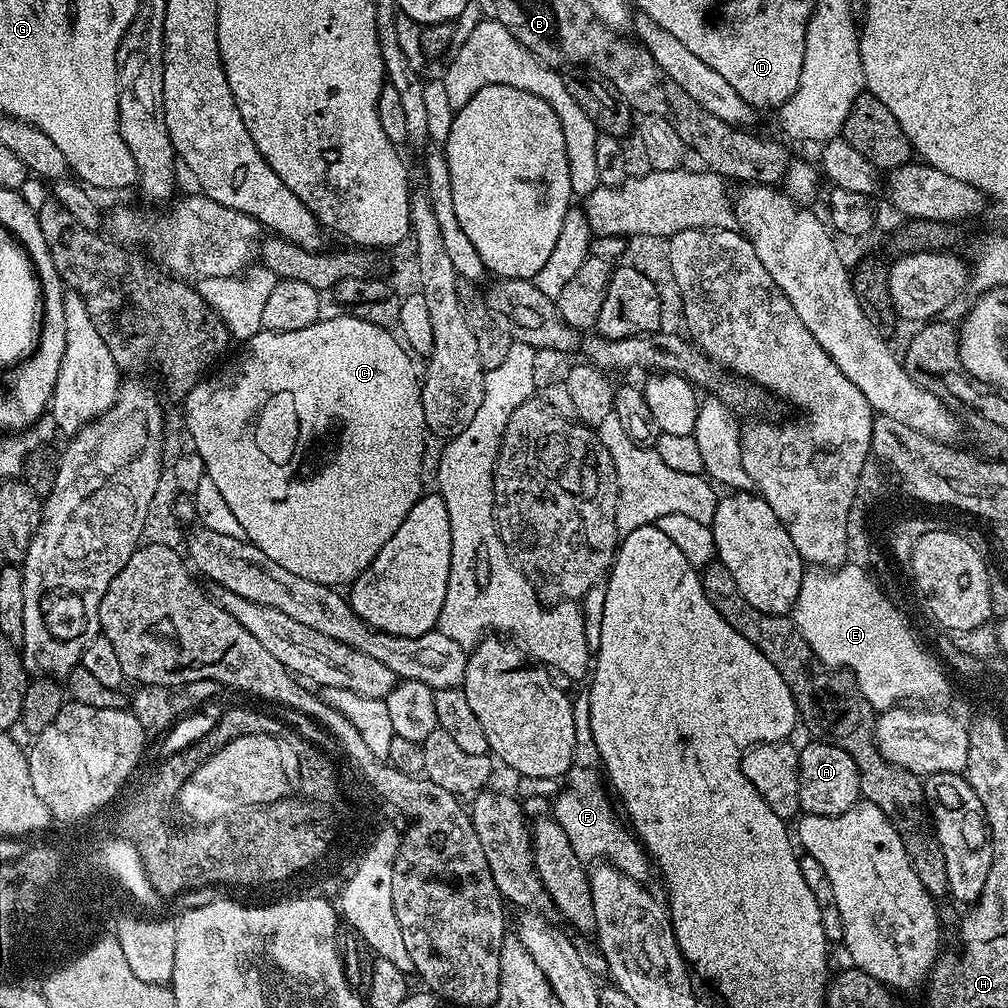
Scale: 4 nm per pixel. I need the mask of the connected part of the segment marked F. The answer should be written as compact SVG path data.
M580 694L580 697L575 697L572 700L572 709L574 710L574 738L576 739L574 763L566 777L568 785L557 794L556 800L554 798L551 815L566 832L566 838L570 838L570 846L574 848L574 854L580 861L611 862L619 872L625 872L630 878L641 882L647 881L647 876L653 875L653 865L640 841L622 823L601 773L597 769L597 773L592 769L600 764L600 755L598 746L594 746L594 730L590 730L590 698L588 695Z

